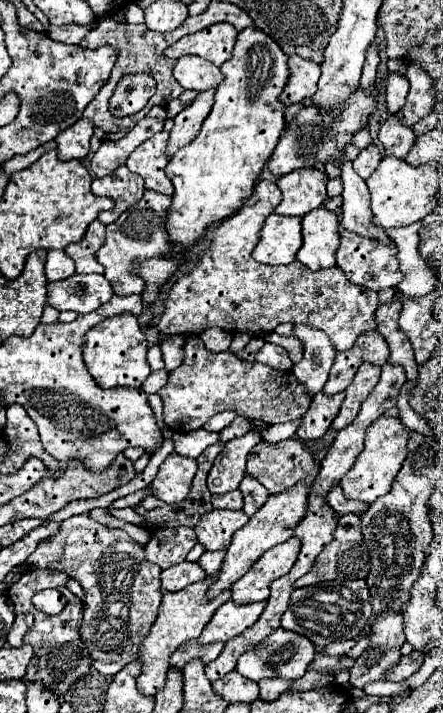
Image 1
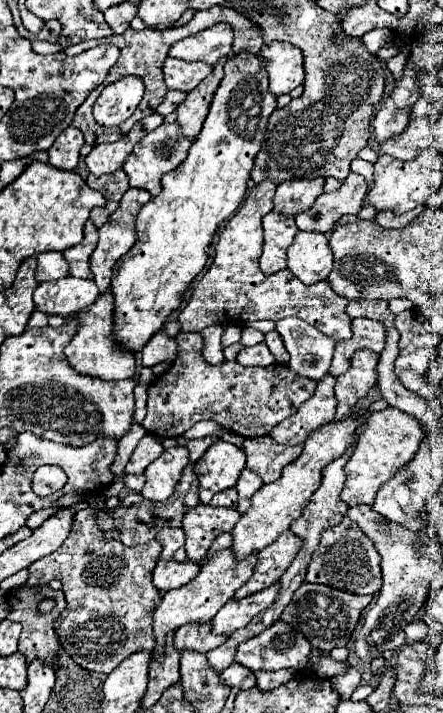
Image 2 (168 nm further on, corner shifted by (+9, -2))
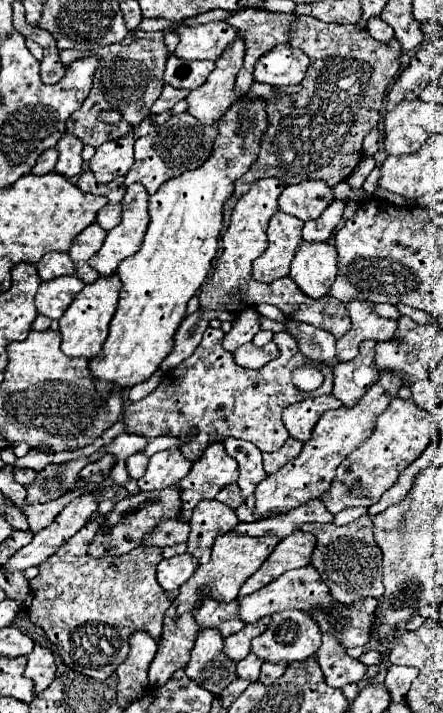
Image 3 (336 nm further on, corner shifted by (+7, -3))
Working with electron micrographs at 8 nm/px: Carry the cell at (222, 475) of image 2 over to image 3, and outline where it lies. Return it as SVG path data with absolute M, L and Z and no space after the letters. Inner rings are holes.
M213 443L203 459L195 461L191 471L185 479L181 479L177 485L181 489L181 509L179 509L179 521L183 515L189 515L193 507L203 499L215 499L217 491L221 491L225 485L237 481L237 463L223 451L221 443Z

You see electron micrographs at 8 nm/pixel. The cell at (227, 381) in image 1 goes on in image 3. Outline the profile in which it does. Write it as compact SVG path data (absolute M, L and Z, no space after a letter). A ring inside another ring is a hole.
M207 327L207 331L203 333L203 341L195 349L195 353L187 361L177 365L169 375L165 375L161 385L151 395L137 403L131 403L125 409L123 423L127 433L143 437L179 437L181 441L185 441L183 455L189 461L199 461L203 451L223 437L251 441L263 453L277 451L289 439L289 433L281 423L283 409L291 403L307 399L309 395L317 397L331 393L333 367L321 363L319 369L325 375L323 385L313 393L303 393L291 383L291 371L305 363L297 341L287 331L275 333L272 340L279 347L279 357L265 367L251 371L239 367L233 361L233 355L223 349L223 331ZM191 429L197 429L197 435L189 441L187 431Z

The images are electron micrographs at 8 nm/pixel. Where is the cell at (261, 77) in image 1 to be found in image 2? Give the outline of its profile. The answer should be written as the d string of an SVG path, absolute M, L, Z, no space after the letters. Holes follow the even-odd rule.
M235 54L225 62L225 78L213 94L209 114L203 122L203 130L195 138L187 152L187 158L161 180L161 194L151 198L137 214L137 242L119 260L117 270L111 278L111 292L115 294L115 338L125 344L131 352L139 352L149 338L163 326L167 316L179 308L181 294L193 282L193 278L203 270L207 262L209 244L215 236L217 226L227 220L243 202L247 192L249 174L253 160L261 150L261 142L267 130L267 120L277 108L275 96L269 92L269 78L259 54Z

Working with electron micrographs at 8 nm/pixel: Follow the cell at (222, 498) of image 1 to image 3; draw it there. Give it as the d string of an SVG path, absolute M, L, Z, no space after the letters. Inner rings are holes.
M231 483L231 485L223 487L223 489L217 493L215 499L221 501L221 503L225 503L225 505L229 505L231 509L237 509L237 507L243 503L243 497L241 497L241 491L239 491L237 483Z

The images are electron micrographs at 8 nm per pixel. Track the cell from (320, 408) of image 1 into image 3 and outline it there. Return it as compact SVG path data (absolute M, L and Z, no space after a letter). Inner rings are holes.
M333 395L303 399L291 407L285 407L281 419L283 419L283 425L289 431L289 435L305 443L311 437L311 431L313 431L315 423L319 421L319 417L329 409L337 409L339 405L343 405L343 403L339 399L335 399Z

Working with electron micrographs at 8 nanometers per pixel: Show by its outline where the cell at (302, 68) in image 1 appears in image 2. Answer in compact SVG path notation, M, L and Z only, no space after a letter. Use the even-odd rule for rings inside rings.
M273 42L271 46L263 46L259 54L265 58L271 94L275 96L289 94L293 88L305 82L303 54L297 46Z

